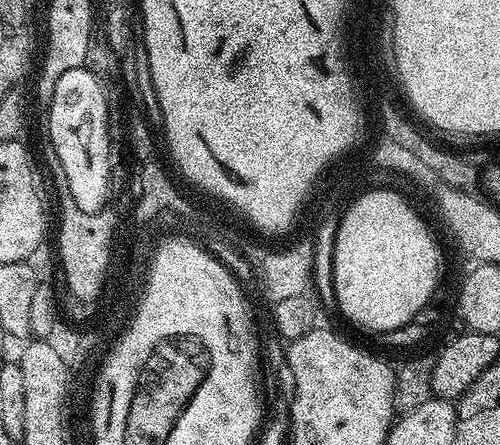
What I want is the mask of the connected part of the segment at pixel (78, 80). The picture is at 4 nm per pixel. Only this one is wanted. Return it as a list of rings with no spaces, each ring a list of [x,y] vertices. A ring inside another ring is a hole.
[[[78,66],[72,71],[65,72],[61,80],[53,88],[49,96],[51,107],[47,110],[47,128],[45,134],[51,138],[51,145],[65,168],[65,180],[69,180],[69,192],[73,192],[73,200],[77,200],[77,208],[86,214],[97,214],[104,209],[107,193],[111,190],[111,145],[113,139],[107,125],[107,108],[103,85],[98,76],[87,70],[85,66]]]

